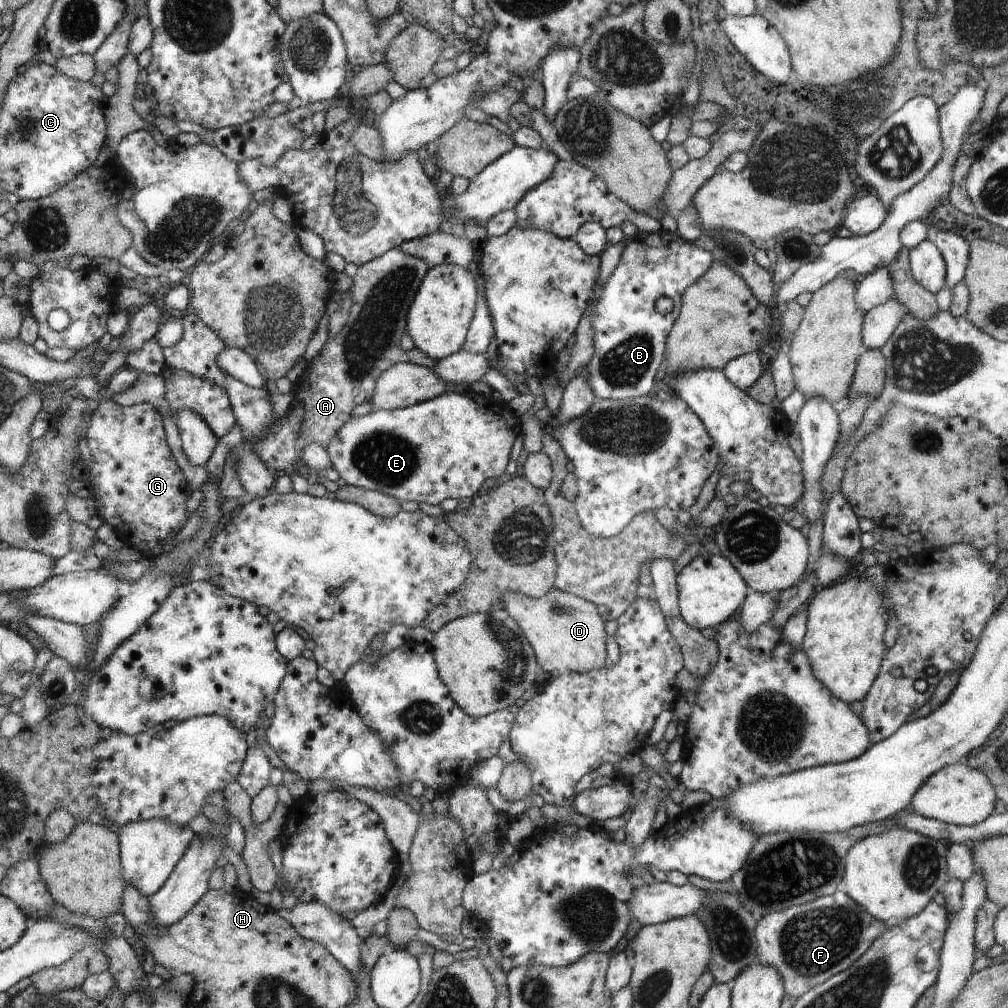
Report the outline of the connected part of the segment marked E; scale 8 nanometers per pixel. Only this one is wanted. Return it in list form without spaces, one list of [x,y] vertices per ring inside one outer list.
[[[448,392],[429,401],[424,401],[403,409],[391,411],[376,409],[361,417],[350,417],[350,420],[342,428],[337,430],[337,433],[333,436],[329,444],[325,446],[325,449],[330,457],[330,462],[332,462],[331,467],[338,472],[339,478],[342,478],[346,482],[346,485],[354,485],[355,487],[362,487],[366,490],[382,491],[384,494],[402,499],[403,501],[412,500],[412,502],[427,502],[431,505],[440,505],[443,500],[448,500],[448,498],[460,500],[460,498],[474,496],[480,490],[480,486],[484,484],[484,480],[495,478],[501,481],[505,478],[504,468],[508,464],[510,448],[512,448],[512,442],[516,440],[516,428],[518,426],[520,426],[518,416],[506,404],[502,404],[502,400],[500,400],[500,404],[492,404],[492,401],[488,402],[486,396],[480,396],[480,393],[478,393],[478,400],[476,400],[473,393],[470,392],[466,394]]]

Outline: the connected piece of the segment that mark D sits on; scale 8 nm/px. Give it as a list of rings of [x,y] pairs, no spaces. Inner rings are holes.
[[[556,588],[550,589],[548,594],[537,599],[514,591],[506,591],[501,599],[503,608],[529,639],[538,664],[545,671],[585,673],[604,667],[606,630],[603,616],[598,614],[599,610],[596,610],[593,602]]]

